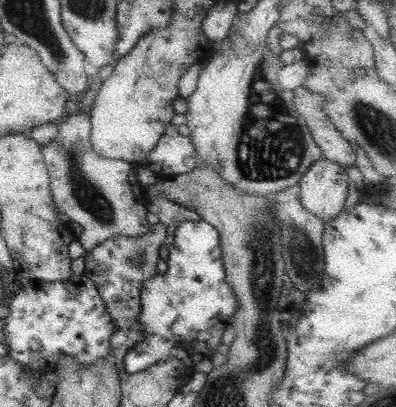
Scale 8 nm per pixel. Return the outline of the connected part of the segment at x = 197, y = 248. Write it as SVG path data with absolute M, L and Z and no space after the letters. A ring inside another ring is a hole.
M204 220L178 222L168 238L167 268L164 274L157 272L141 281L139 291L138 328L142 339L129 351L123 360L127 374L146 370L155 363L177 359L184 366L194 366L203 358L208 359L220 343L225 326L230 324L238 306L237 297L224 277L222 252L218 232Z

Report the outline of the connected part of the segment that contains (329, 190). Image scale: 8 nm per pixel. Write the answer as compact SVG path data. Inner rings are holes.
M321 160L313 162L298 182L298 201L309 213L325 222L335 218L347 198L347 182L344 167Z

